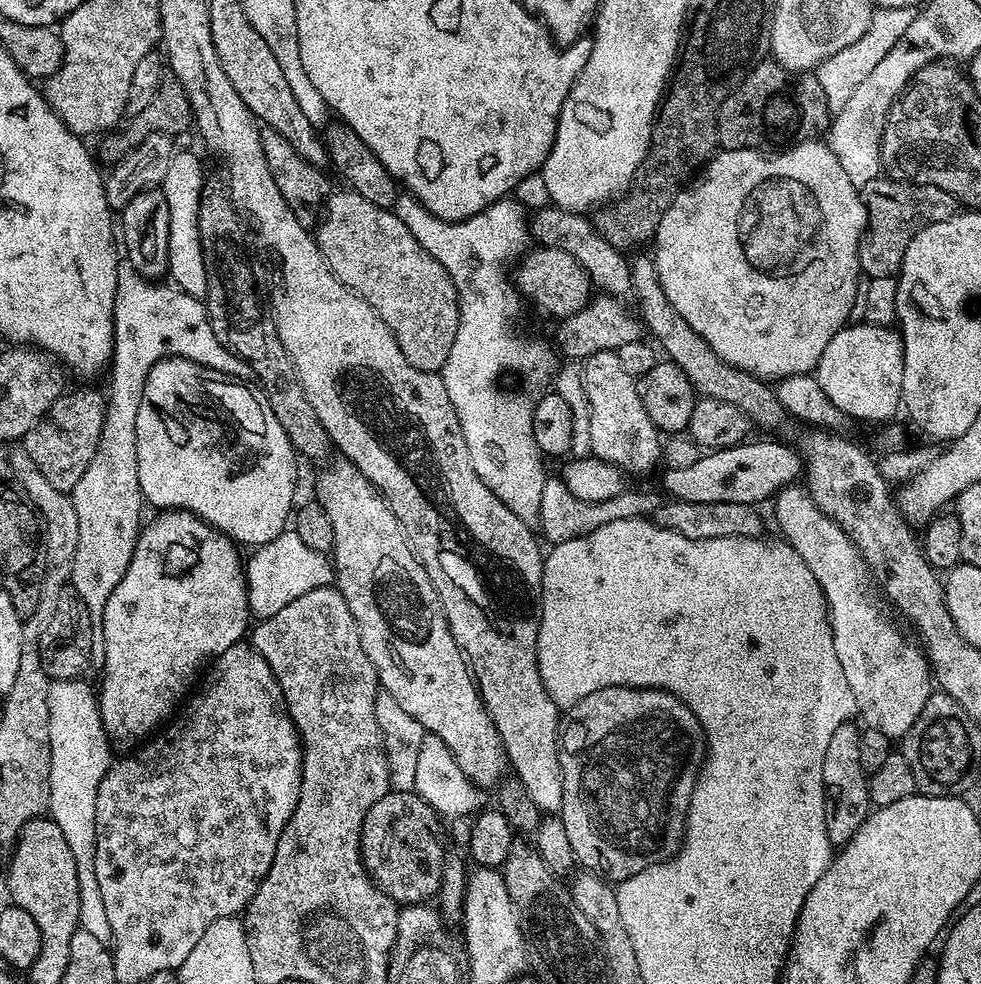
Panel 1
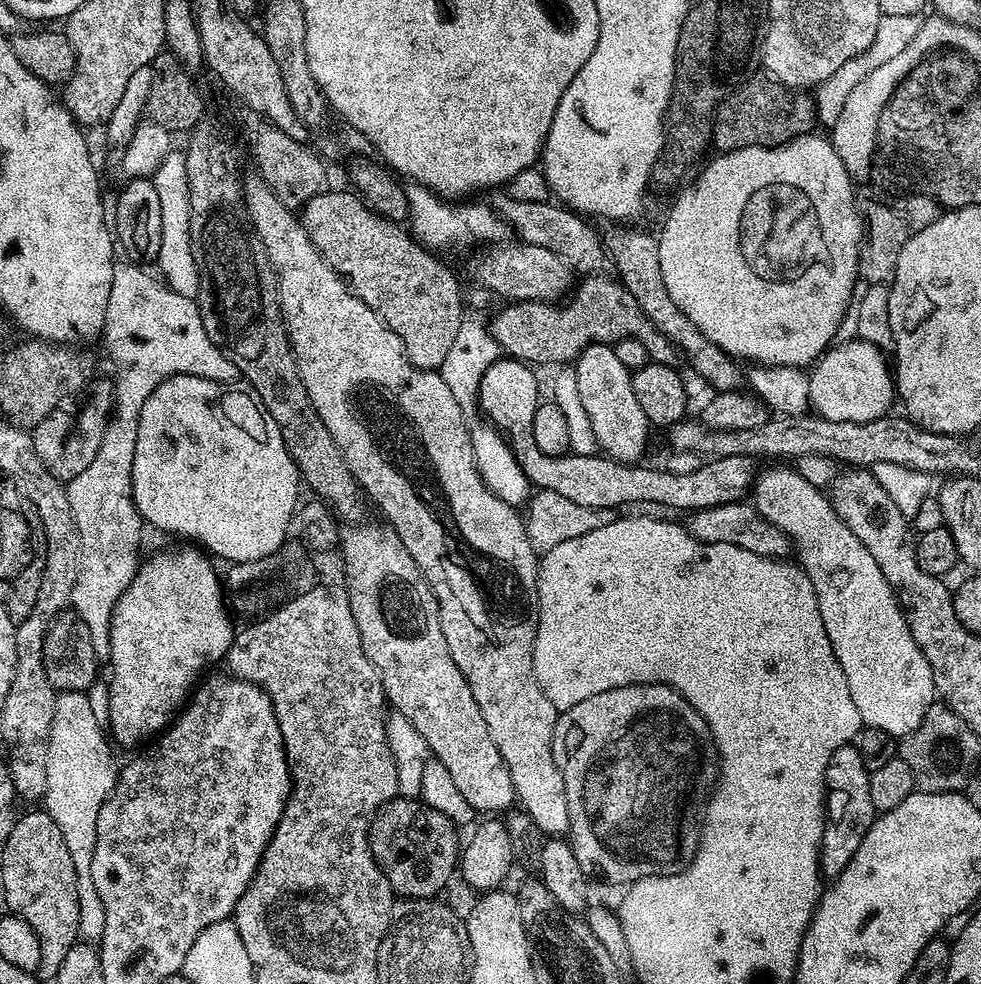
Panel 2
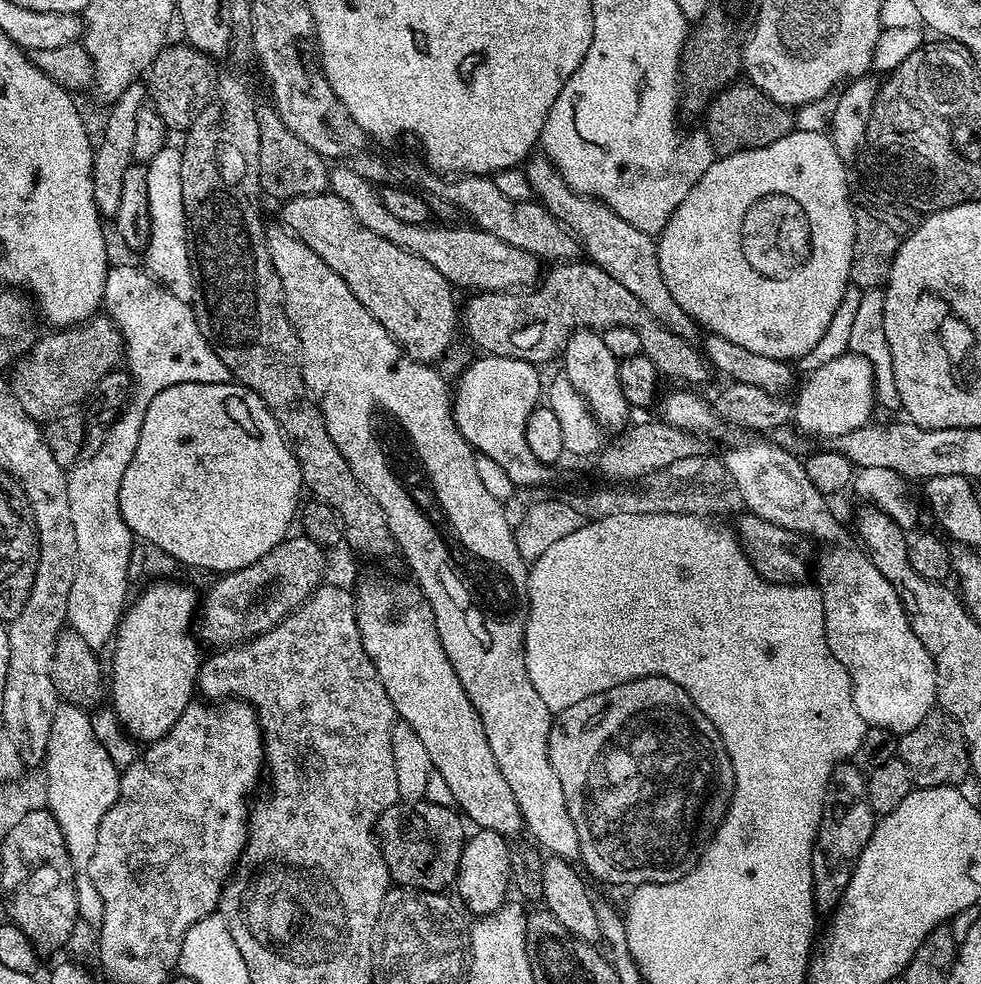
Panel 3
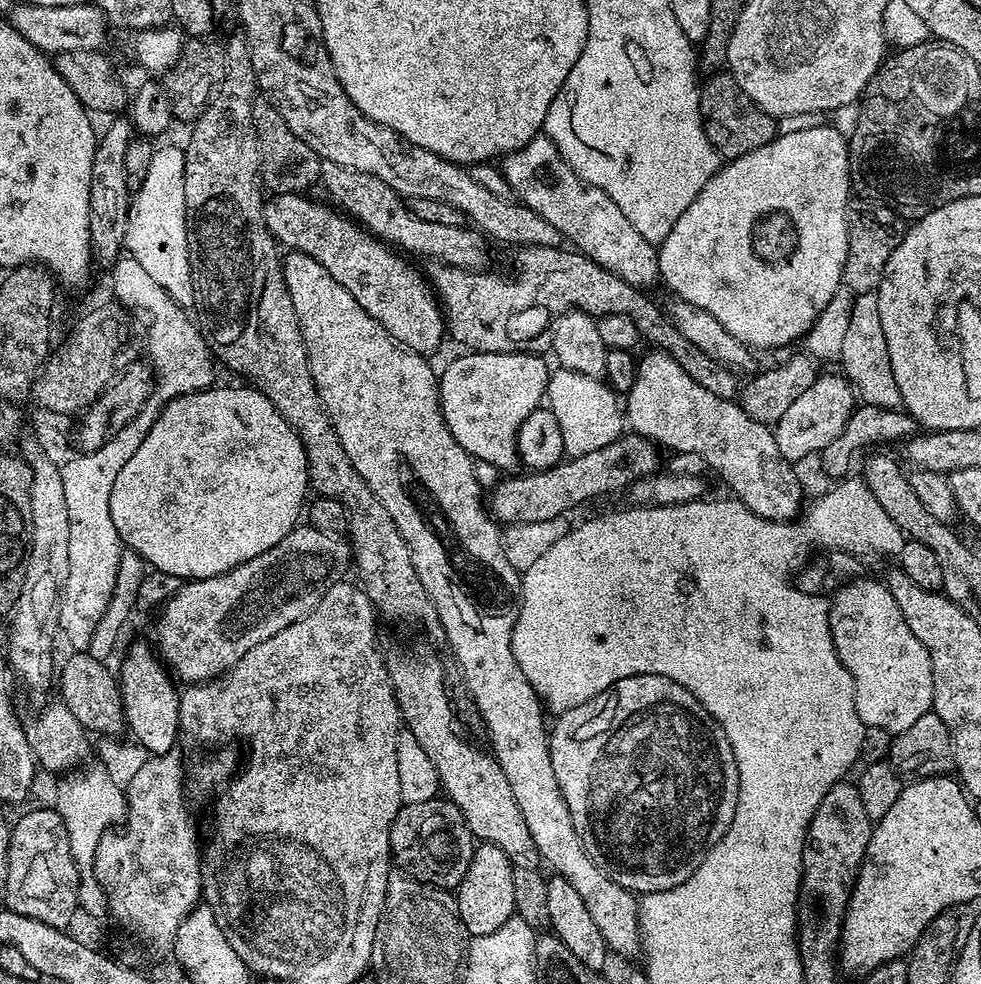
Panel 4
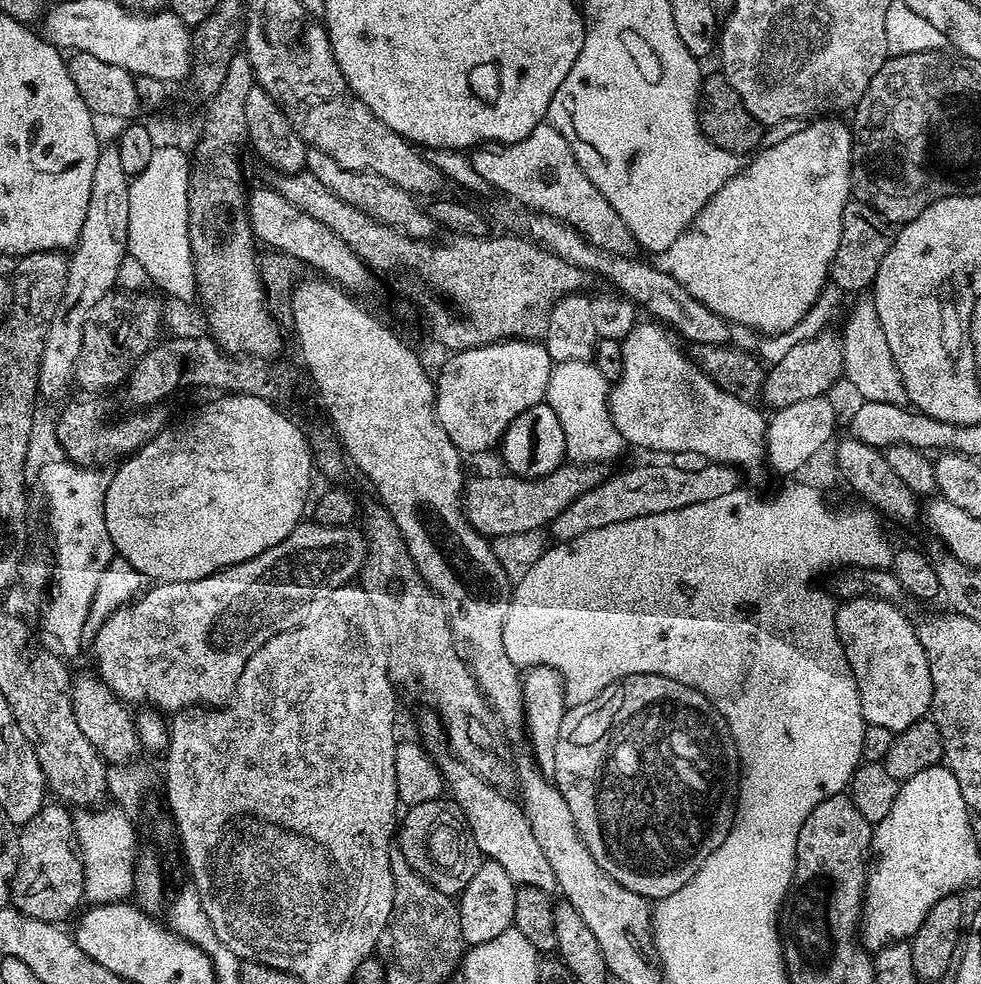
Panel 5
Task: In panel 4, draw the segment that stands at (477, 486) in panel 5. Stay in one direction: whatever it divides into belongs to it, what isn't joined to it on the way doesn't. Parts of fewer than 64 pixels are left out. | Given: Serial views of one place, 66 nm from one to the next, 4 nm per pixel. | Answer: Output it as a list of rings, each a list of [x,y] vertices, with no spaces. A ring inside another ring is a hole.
[[[621,434],[618,439],[614,442],[610,442],[610,446],[602,446],[602,450],[590,450],[590,454],[586,454],[585,456],[574,456],[571,458],[565,458],[560,461],[559,464],[553,466],[553,468],[546,468],[543,470],[532,470],[527,474],[528,476],[522,476],[523,474],[512,474],[507,478],[501,479],[500,483],[496,485],[495,488],[491,489],[490,496],[492,496],[492,504],[490,500],[490,511],[492,514],[492,519],[499,522],[501,525],[507,526],[509,524],[522,524],[524,522],[546,522],[547,520],[553,520],[554,518],[558,518],[559,516],[564,516],[568,514],[568,511],[571,508],[576,508],[579,504],[584,504],[587,500],[592,500],[595,496],[604,496],[607,492],[616,492],[619,488],[624,488],[624,490],[631,489],[632,485],[636,483],[636,481],[643,478],[643,476],[650,476],[653,472],[657,471],[661,467],[662,464],[662,456],[660,460],[660,452],[661,449],[658,447],[656,443],[652,440],[647,440],[645,436],[637,436],[635,434]]]

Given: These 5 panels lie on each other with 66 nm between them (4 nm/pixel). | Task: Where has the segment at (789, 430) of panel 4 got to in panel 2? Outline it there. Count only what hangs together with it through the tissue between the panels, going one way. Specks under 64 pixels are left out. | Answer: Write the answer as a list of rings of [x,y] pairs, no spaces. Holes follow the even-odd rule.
[[[859,338],[854,340],[846,340],[843,342],[836,342],[829,347],[828,351],[816,361],[814,367],[810,372],[810,408],[815,415],[821,416],[822,418],[829,420],[830,422],[870,422],[876,420],[880,416],[889,415],[890,409],[888,408],[891,404],[894,404],[894,372],[890,367],[890,360],[888,360],[883,351],[873,346],[870,342],[861,340]]]

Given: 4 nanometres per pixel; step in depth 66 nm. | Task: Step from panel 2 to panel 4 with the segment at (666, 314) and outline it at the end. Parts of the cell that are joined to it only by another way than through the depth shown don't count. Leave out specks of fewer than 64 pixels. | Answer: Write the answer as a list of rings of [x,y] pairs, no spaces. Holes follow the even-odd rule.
[[[543,134],[536,136],[530,142],[526,142],[526,146],[522,146],[518,151],[508,153],[503,157],[502,171],[506,182],[510,182],[510,186],[516,194],[516,200],[525,204],[530,210],[534,210],[534,214],[546,218],[546,222],[550,222],[550,226],[554,226],[554,230],[558,230],[561,237],[575,251],[598,262],[598,266],[610,270],[610,274],[630,282],[630,286],[635,288],[650,288],[650,285],[659,281],[657,245],[647,242],[646,238],[638,233],[638,230],[634,230],[634,225],[626,219],[626,214],[622,214],[622,210],[618,210],[614,198],[602,194],[602,190],[598,190],[598,186],[590,186],[582,178],[578,178],[578,174],[574,174],[574,170],[570,170],[566,158],[562,158],[558,146],[554,146],[554,142],[548,136]]]

